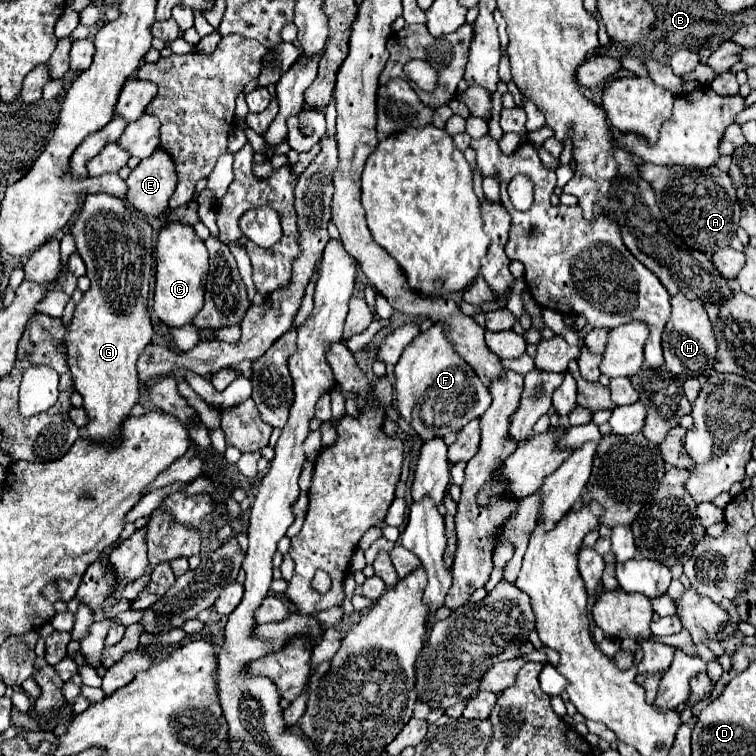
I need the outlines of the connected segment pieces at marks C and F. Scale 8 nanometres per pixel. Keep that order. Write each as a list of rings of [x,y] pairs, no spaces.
[[[170,222],[166,224],[156,242],[156,288],[154,288],[154,312],[166,326],[186,326],[204,304],[204,284],[208,276],[208,250],[204,242],[194,234],[190,224]]]
[[[434,324],[430,330],[420,332],[402,352],[402,358],[394,366],[394,402],[398,414],[412,426],[412,430],[420,436],[422,442],[428,442],[432,438],[442,438],[450,432],[458,432],[464,424],[468,424],[474,418],[480,418],[484,410],[490,406],[490,392],[480,382],[480,378],[474,374],[474,370],[454,352],[450,340],[444,334],[444,328],[440,324]]]

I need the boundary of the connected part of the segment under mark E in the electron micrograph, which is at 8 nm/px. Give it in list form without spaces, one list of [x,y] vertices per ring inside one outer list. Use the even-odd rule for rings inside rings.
[[[156,150],[150,158],[142,160],[142,162],[132,170],[132,174],[130,174],[128,180],[126,180],[126,186],[128,186],[128,190],[126,190],[126,202],[128,202],[134,210],[142,212],[144,216],[148,216],[148,218],[158,218],[160,214],[166,212],[166,208],[168,208],[168,198],[172,196],[172,192],[174,192],[174,188],[176,188],[176,172],[174,172],[174,162],[172,162],[172,158],[170,158],[166,152]]]

